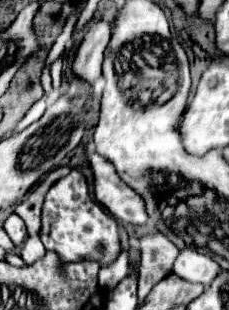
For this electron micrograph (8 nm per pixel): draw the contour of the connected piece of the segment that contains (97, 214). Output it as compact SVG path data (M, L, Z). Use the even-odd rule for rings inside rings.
M72 170L68 176L60 178L46 194L42 208L42 230L40 240L46 250L60 254L64 262L96 260L102 268L110 266L120 253L119 225L102 204L94 200L92 188L88 186L82 172ZM104 244L104 252L98 252L96 246Z

